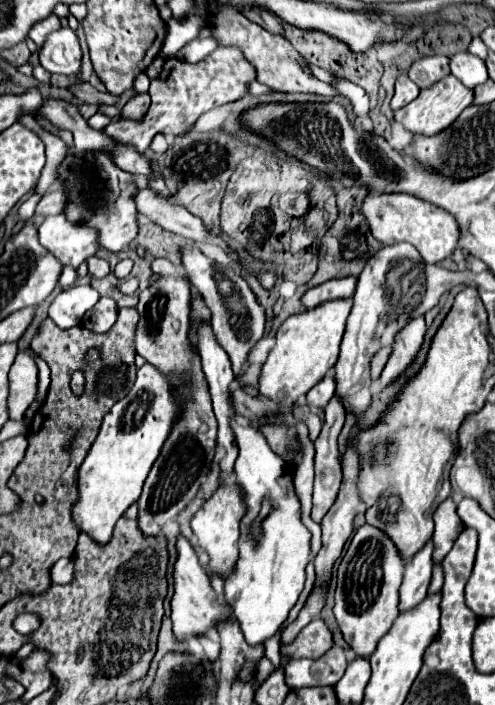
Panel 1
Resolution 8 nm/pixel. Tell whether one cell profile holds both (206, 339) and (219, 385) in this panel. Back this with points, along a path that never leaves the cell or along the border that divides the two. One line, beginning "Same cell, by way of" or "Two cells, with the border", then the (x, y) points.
Same cell, by way of (216, 385)

